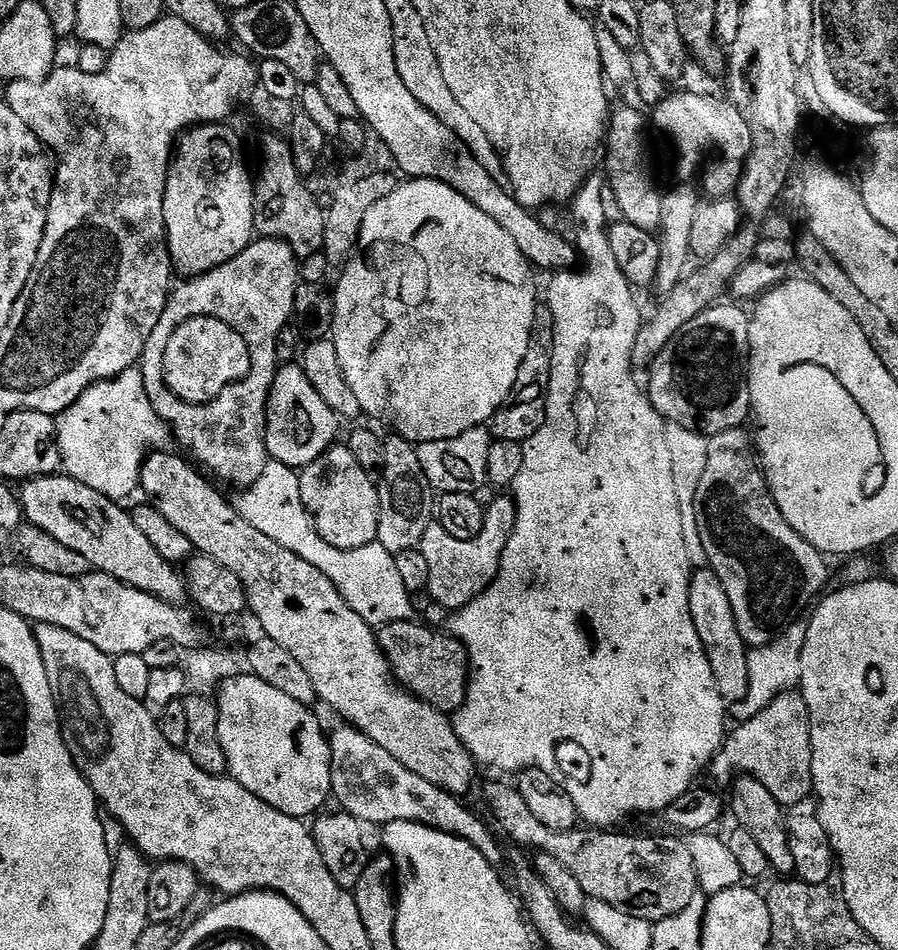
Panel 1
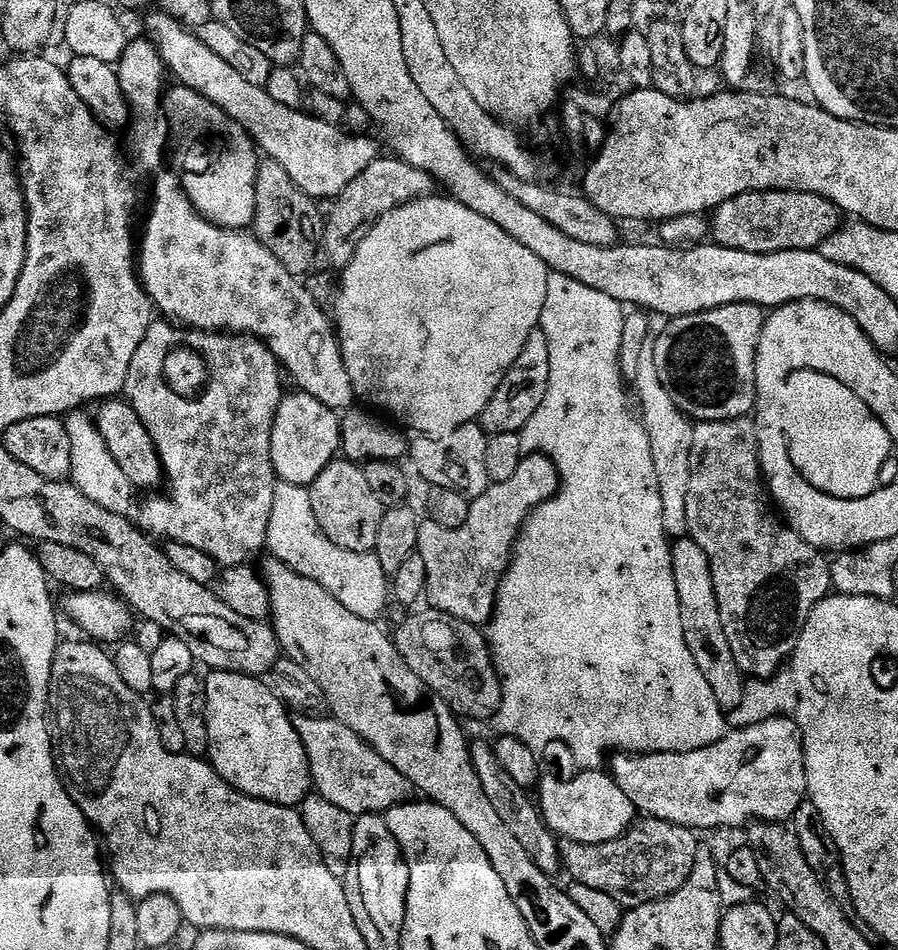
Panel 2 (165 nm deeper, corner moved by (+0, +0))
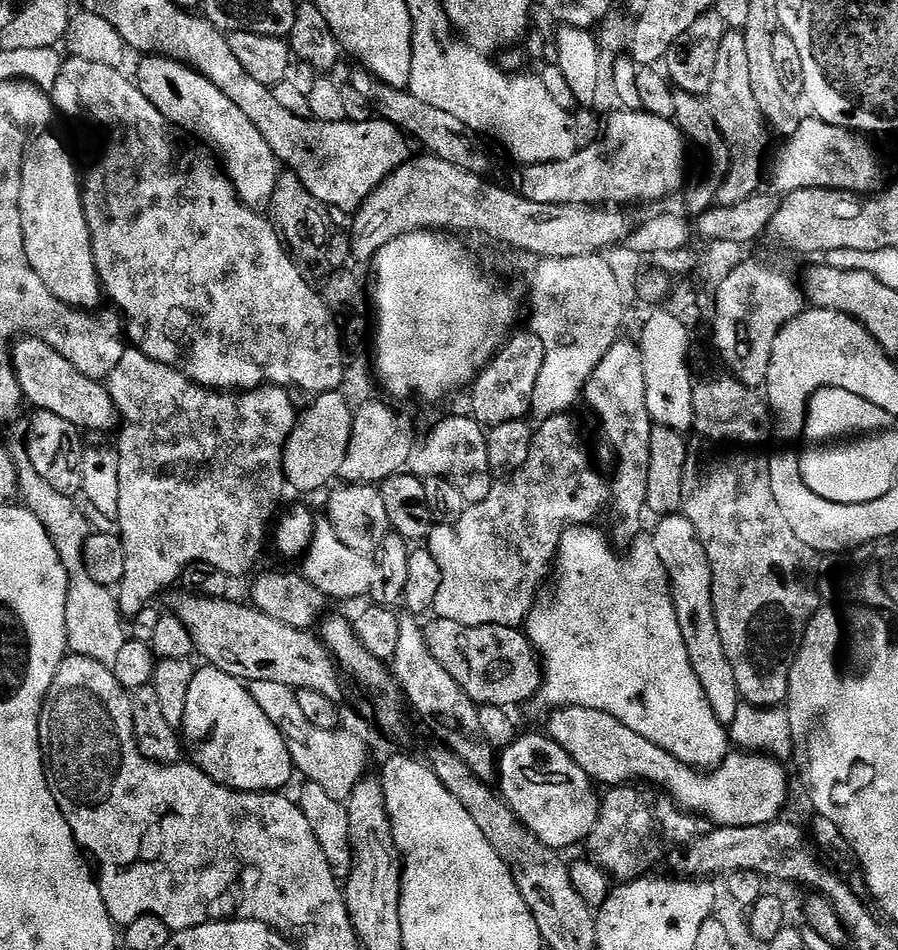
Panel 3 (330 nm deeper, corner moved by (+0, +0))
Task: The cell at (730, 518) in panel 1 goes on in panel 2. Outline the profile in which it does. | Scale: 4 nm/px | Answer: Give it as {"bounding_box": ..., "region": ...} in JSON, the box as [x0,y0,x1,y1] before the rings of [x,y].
{"bounding_box":[686,419,833,680],"region":[[[755,419],[700,422],[693,427],[692,453],[690,454],[690,494],[686,498],[686,522],[688,523],[688,536],[694,542],[698,542],[698,546],[702,546],[702,550],[706,550],[706,558],[710,558],[716,597],[722,614],[722,630],[726,630],[726,639],[730,642],[730,650],[734,650],[734,662],[738,662],[745,677],[753,680],[769,680],[771,676],[775,676],[791,661],[792,651],[798,646],[798,638],[802,638],[802,630],[806,626],[814,606],[818,606],[833,591],[832,565],[829,557],[821,549],[810,546],[778,515],[764,483],[764,471],[760,469],[760,447],[758,446],[758,430]]]}

